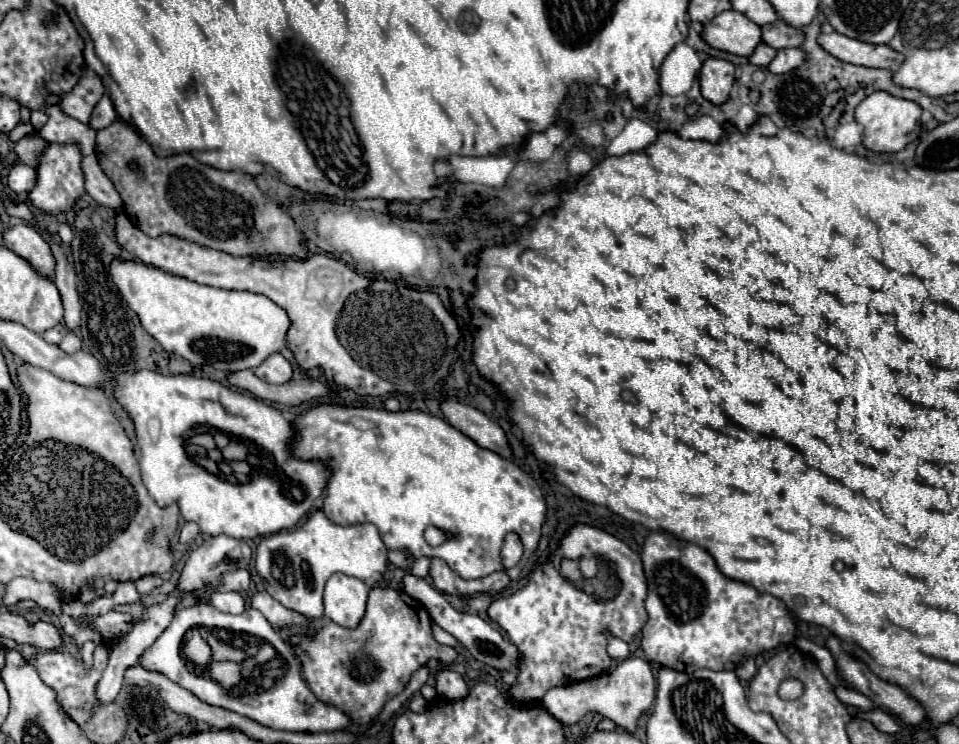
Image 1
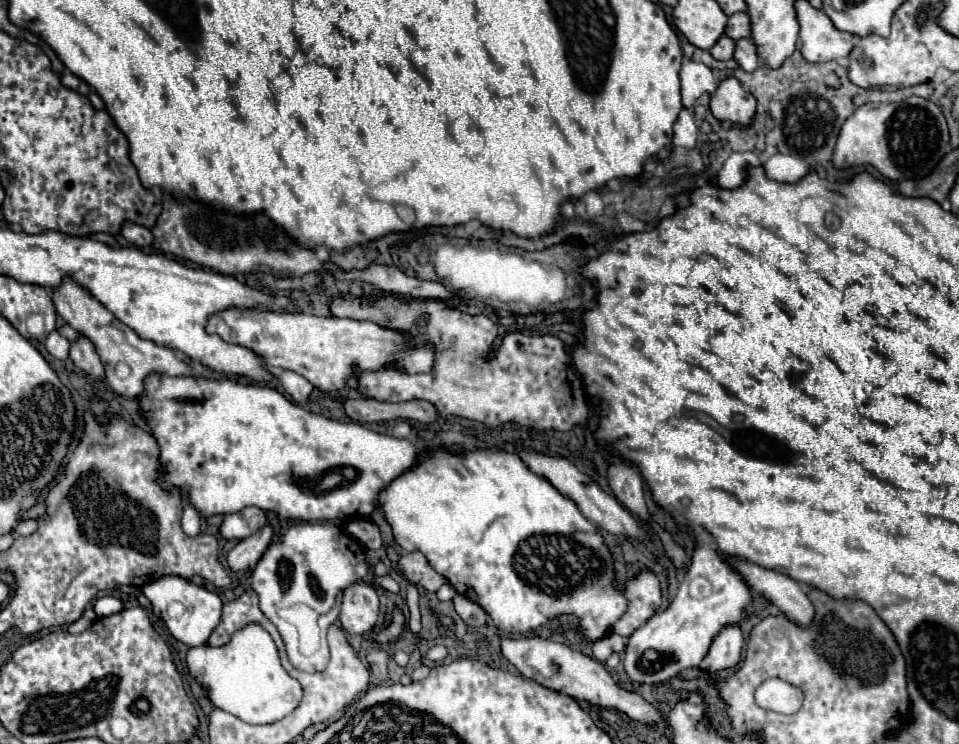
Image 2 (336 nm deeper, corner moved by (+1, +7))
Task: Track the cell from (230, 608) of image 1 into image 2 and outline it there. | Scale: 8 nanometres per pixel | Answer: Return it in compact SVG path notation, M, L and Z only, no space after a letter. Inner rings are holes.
M174 575L160 577L160 579L144 585L142 591L150 599L152 611L164 621L164 625L168 627L172 637L176 641L184 643L186 647L204 645L220 621L220 613L222 613L220 597L212 591L206 591L204 587L198 587L198 585L182 579L182 577L174 577Z

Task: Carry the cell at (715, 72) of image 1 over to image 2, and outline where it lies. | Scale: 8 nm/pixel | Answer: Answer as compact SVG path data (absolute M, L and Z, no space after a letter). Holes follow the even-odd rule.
M724 79L710 101L710 111L718 121L748 127L756 115L756 99L744 91L738 79Z

